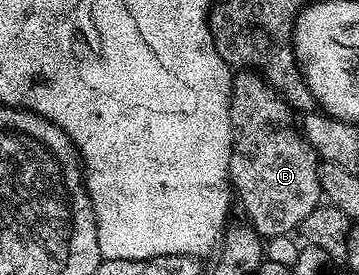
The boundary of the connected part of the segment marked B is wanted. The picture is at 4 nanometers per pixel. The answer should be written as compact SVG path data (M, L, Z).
M239 71L234 74L231 83L231 172L229 174L230 184L233 186L234 192L237 194L237 201L243 204L243 209L247 212L246 220L249 222L252 229L259 234L260 238L268 239L267 237L283 237L286 233L295 233L300 228L302 221L307 215L321 204L323 197L323 188L319 182L319 167L321 158L315 153L315 149L309 144L307 138L302 132L290 129L291 116L293 110L286 101L280 97L278 91L272 87L268 81L264 81L258 73L254 71Z

